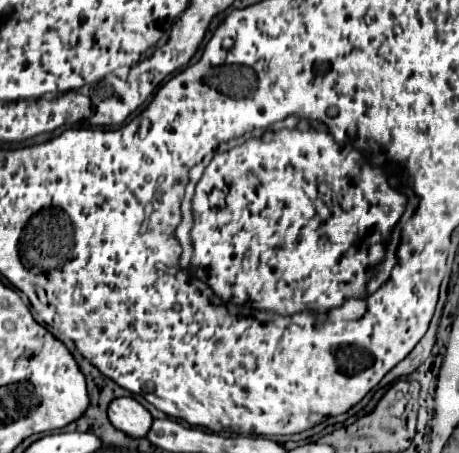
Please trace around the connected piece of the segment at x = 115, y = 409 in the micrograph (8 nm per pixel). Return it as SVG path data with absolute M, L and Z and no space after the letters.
M118 397L108 405L110 423L132 437L146 437L152 415L132 397Z

